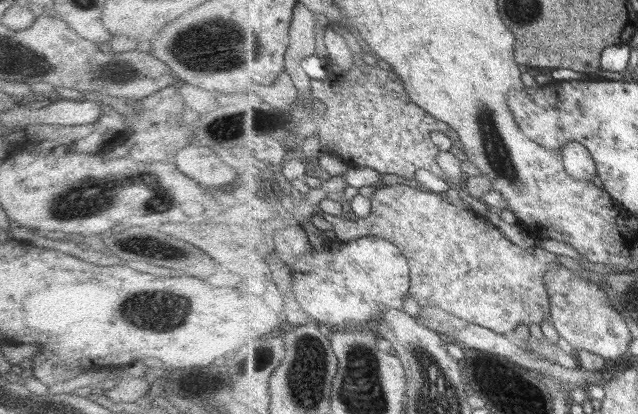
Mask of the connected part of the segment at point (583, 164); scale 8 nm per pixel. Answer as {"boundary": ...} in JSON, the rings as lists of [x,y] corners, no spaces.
{"boundary":[[[568,143],[561,150],[568,174],[576,175],[576,179],[588,180],[588,182],[592,182],[595,175],[600,175],[591,151],[584,144]]]}

